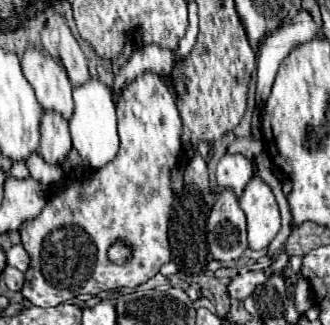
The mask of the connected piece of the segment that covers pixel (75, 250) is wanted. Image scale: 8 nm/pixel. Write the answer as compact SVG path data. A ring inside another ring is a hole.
M145 72L145 74L137 76L135 80L127 82L121 88L119 100L117 100L117 122L121 124L121 148L119 148L117 158L113 162L105 164L103 168L87 174L87 178L71 180L63 190L59 190L53 196L49 196L49 200L47 200L45 208L41 210L41 214L35 216L33 220L23 222L23 226L19 230L21 232L21 244L23 244L23 248L27 250L27 254L31 258L31 264L29 264L29 270L27 270L27 286L35 292L35 298L25 298L25 300L29 300L35 306L57 306L57 304L67 302L71 298L77 298L81 294L99 294L99 292L105 292L105 290L119 290L119 288L125 288L125 286L139 286L143 282L147 282L149 278L153 278L159 272L159 268L171 260L171 248L169 248L169 238L167 238L167 224L169 224L171 206L173 206L171 172L173 172L173 168L179 162L179 154L183 154L183 138L181 138L183 122L181 122L175 98L169 94L167 80L163 76L159 76L159 74ZM115 240L123 240L123 244L131 244L133 256L131 256L131 260L127 260L127 264L115 264L115 262L111 262L107 258L107 248L111 248L111 244L115 244Z

